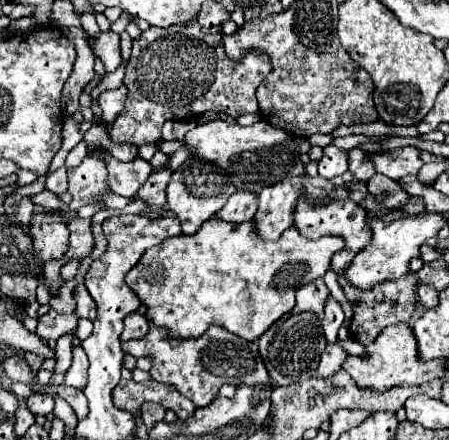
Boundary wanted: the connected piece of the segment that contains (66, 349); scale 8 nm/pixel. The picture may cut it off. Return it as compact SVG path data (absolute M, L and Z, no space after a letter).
M68 334L68 336L62 336L60 340L58 340L58 344L56 344L56 360L60 360L60 362L56 362L56 368L54 368L54 376L52 376L52 380L50 382L54 382L54 384L62 384L62 380L64 380L64 374L66 374L66 368L70 366L70 360L72 360L72 334Z

